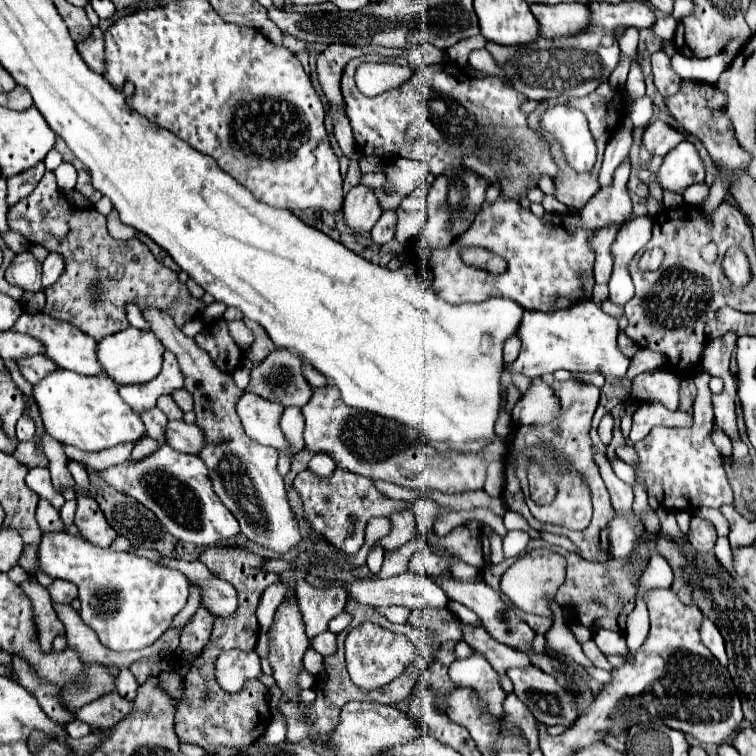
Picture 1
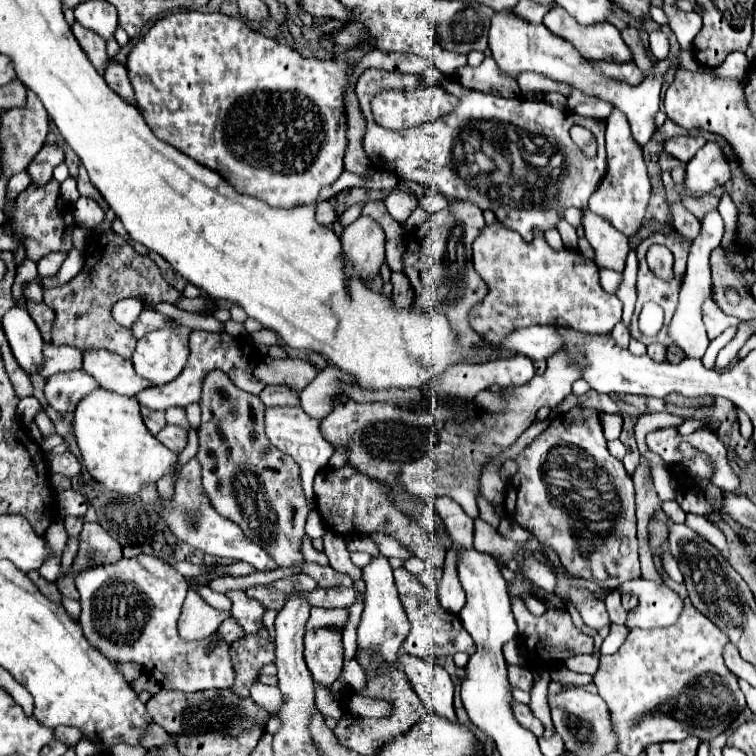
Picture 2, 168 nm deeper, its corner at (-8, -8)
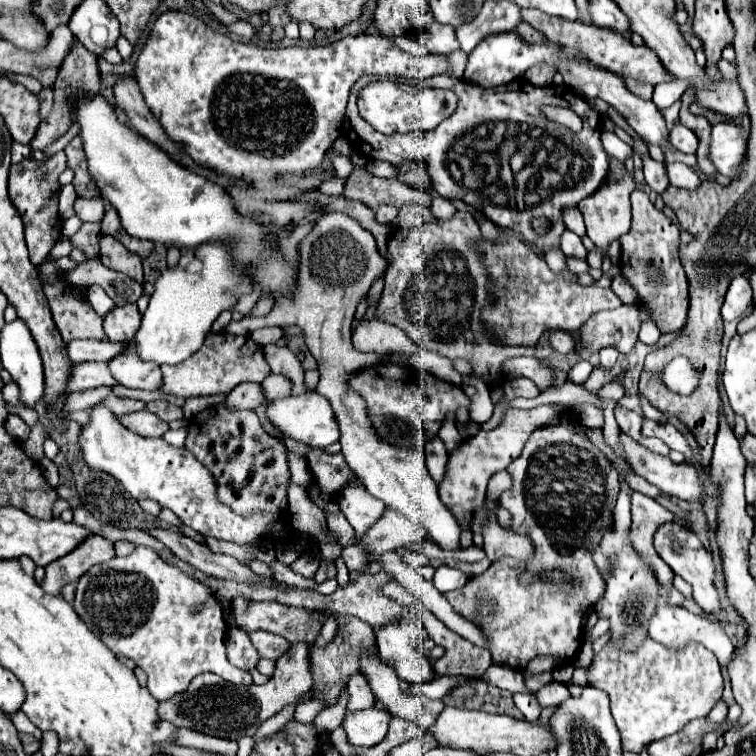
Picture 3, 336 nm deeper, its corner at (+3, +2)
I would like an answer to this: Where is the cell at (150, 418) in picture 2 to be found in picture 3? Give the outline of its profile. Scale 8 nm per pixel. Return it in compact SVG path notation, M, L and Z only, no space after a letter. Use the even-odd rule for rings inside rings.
M109 395L103 399L103 405L107 409L111 409L115 415L123 415L123 413L133 413L133 411L141 411L145 409L143 401L133 401L127 397L117 397L117 395Z

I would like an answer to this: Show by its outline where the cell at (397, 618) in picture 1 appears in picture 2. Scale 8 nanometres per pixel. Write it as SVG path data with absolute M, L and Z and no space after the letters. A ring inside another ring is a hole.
M384 555L374 557L362 569L362 577L366 579L366 603L364 603L362 621L360 621L360 627L358 627L358 649L360 649L358 663L364 669L376 671L376 665L374 665L372 655L370 655L370 649L378 651L386 661L396 661L400 645L402 645L404 637L410 631L410 623L408 623L408 617L406 617L404 607L400 603L394 582L393 569Z

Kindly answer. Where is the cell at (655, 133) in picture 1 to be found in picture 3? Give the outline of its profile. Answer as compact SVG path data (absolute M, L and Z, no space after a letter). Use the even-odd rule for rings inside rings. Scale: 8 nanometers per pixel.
M679 123L671 129L671 145L683 153L695 153L699 141L691 129L687 129L685 125Z

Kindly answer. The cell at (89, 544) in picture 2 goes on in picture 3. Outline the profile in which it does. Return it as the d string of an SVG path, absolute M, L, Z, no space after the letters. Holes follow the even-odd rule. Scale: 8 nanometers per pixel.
M101 535L89 537L81 549L75 549L73 553L67 553L61 557L61 561L53 561L53 565L47 565L45 579L39 583L45 593L59 595L61 589L67 583L77 581L81 575L85 575L93 565L107 563L115 557L115 549L111 541L105 541Z

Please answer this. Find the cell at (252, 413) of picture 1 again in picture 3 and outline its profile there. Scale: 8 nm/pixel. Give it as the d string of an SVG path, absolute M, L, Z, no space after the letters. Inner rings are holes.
M311 391L311 393L303 393L301 397L285 397L285 399L277 399L269 405L267 409L269 421L279 429L281 435L291 437L295 441L301 441L305 445L313 445L313 447L327 447L335 441L339 441L339 425L333 413L331 403L321 397L319 393Z

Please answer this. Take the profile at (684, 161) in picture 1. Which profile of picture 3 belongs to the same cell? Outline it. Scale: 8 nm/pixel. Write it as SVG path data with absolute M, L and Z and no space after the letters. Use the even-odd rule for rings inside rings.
M717 123L711 133L711 161L717 171L729 179L735 179L741 173L741 165L747 155L747 139L749 133L733 123Z

